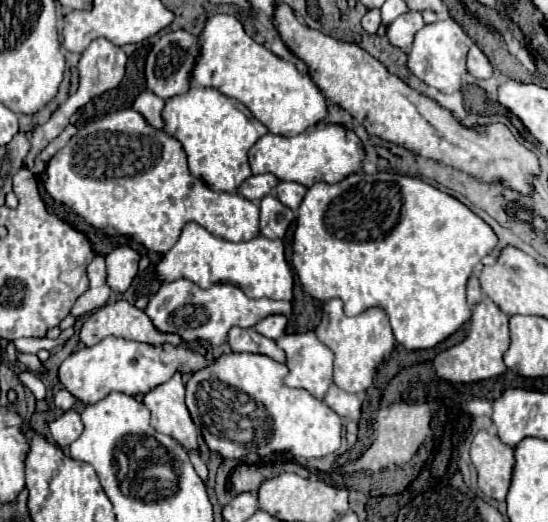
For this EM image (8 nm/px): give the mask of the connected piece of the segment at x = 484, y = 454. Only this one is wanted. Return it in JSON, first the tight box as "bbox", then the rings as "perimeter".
{"bbox":[470,431,514,501],"perimeter":[[[478,431],[472,441],[470,457],[478,471],[480,491],[490,499],[504,501],[512,483],[514,451],[504,445],[496,435],[488,431]]]}

